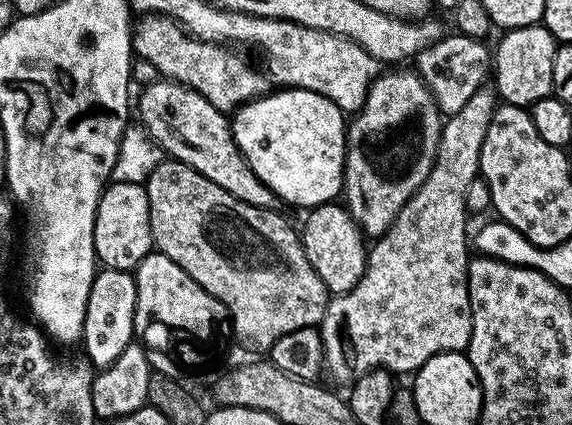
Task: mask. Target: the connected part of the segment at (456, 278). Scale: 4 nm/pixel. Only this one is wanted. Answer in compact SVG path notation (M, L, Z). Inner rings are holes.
M482 88L478 92L474 92L474 96L470 96L469 102L459 112L449 114L443 119L440 127L438 148L434 156L434 164L430 168L430 176L426 176L426 180L418 188L418 192L414 192L414 196L410 196L410 200L406 200L403 208L396 213L396 218L388 225L387 232L379 235L373 241L376 242L373 246L371 243L368 250L368 262L364 265L364 275L358 280L358 284L354 284L354 288L350 288L350 292L335 295L329 301L324 318L320 321L318 329L322 351L322 370L325 375L329 374L334 381L351 384L357 382L363 374L368 374L372 370L386 370L396 376L408 373L408 375L411 375L419 370L422 364L426 364L426 360L430 360L434 356L467 351L470 344L472 321L470 320L470 292L468 291L468 260L470 257L470 229L468 230L468 221L470 221L470 215L465 210L466 188L470 188L470 184L479 175L482 140L486 140L486 128L490 128L490 120L494 116L497 105L497 95L491 89Z

